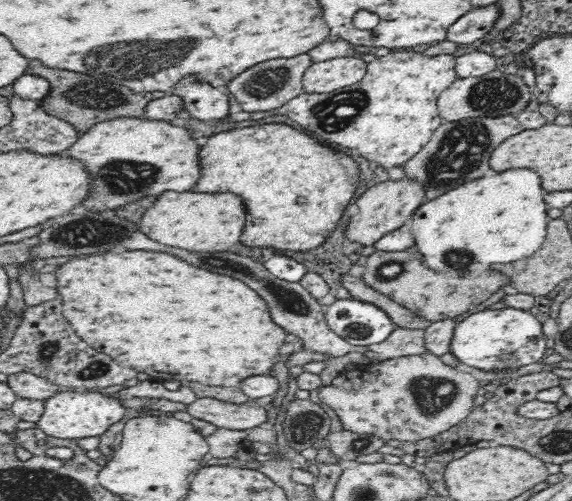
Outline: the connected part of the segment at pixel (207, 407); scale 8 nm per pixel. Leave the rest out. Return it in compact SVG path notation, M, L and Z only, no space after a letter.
M196 397L194 402L186 405L185 411L196 420L214 424L217 429L246 431L257 428L266 420L264 407L249 400L242 404L232 404L215 398Z

